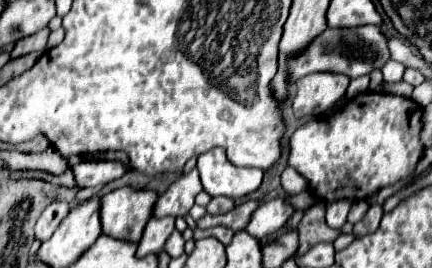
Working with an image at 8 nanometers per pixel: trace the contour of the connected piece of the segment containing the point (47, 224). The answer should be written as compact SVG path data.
M55 201L49 207L45 207L45 211L41 213L41 217L35 225L35 239L41 241L41 243L47 241L67 213L69 213L69 205L63 203L63 201Z

